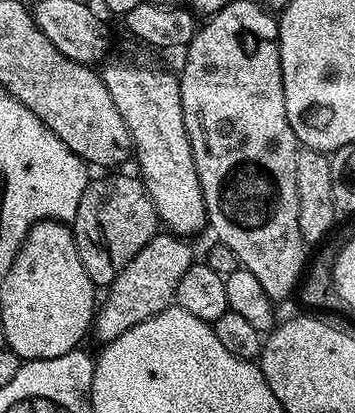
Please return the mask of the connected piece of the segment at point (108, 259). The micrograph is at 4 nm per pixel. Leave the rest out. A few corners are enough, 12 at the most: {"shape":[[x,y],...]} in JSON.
{"shape":[[136,174],[90,181],[71,221],[108,288],[159,231]]}

